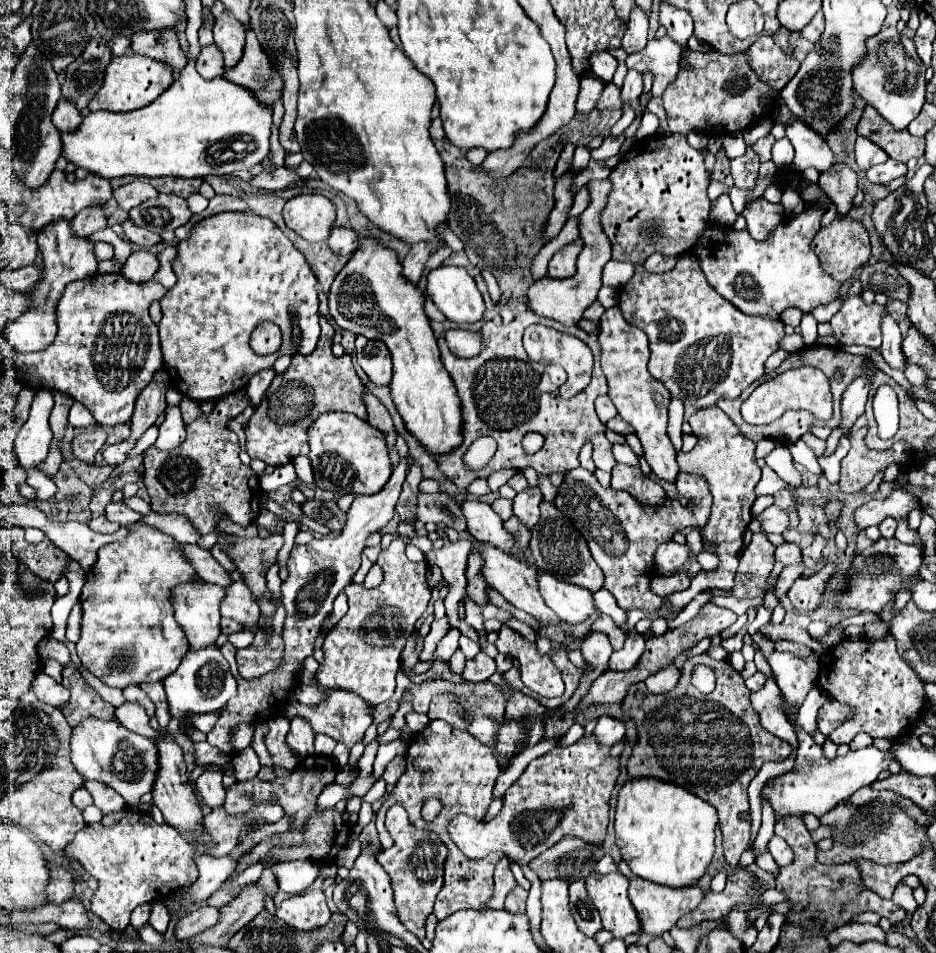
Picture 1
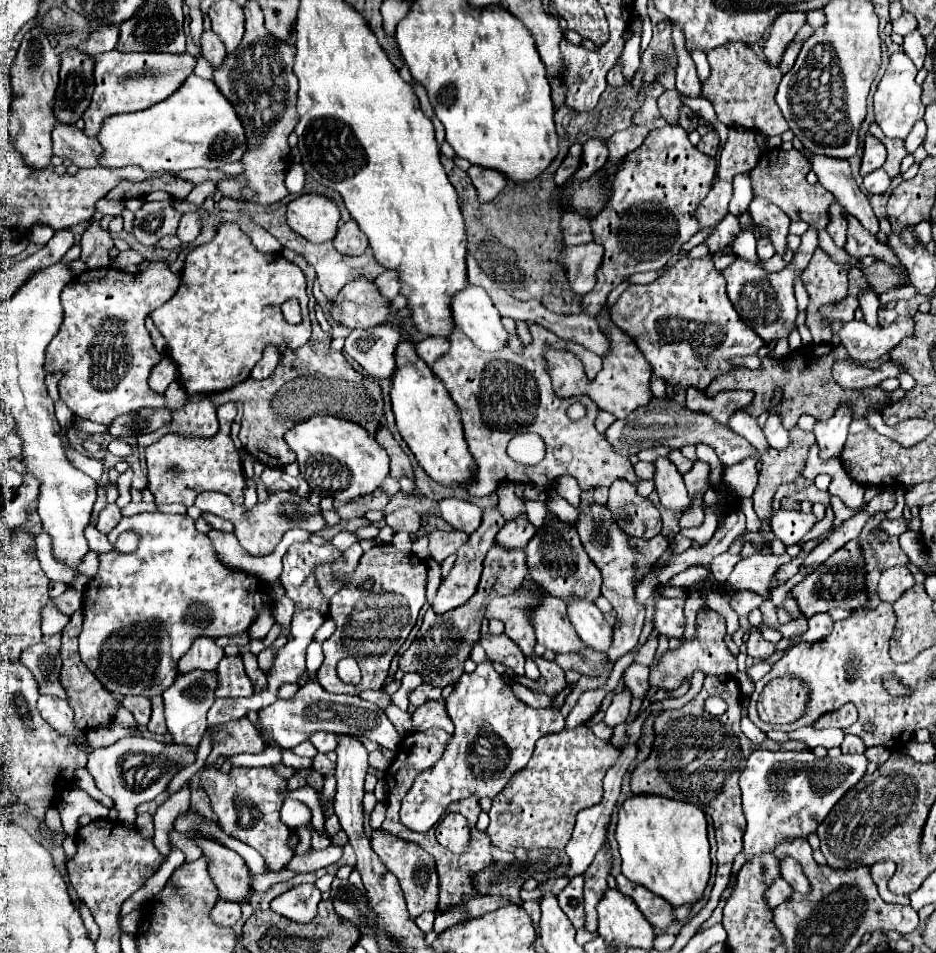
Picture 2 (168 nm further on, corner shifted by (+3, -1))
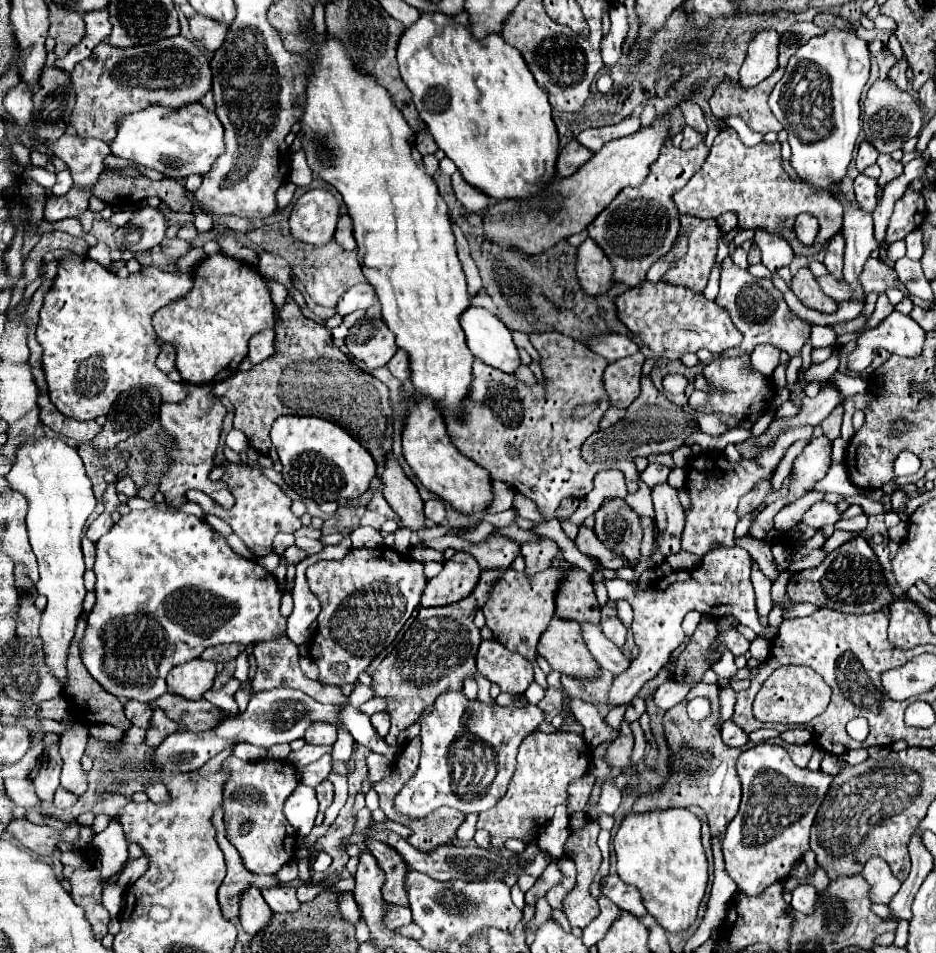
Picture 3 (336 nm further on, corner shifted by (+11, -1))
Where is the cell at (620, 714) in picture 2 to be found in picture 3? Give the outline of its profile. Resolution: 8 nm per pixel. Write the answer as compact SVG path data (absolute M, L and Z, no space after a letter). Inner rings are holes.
M734 547L730 551L710 551L710 555L702 559L700 567L692 571L674 571L668 577L662 577L660 581L650 585L648 589L640 589L638 585L628 583L624 579L608 579L606 585L608 585L608 595L612 599L626 597L630 601L634 609L634 621L632 621L634 643L640 649L638 657L630 661L630 667L614 679L608 693L610 709L632 701L632 697L642 689L642 685L666 665L670 653L684 639L682 619L688 611L700 611L702 615L710 615L710 617L734 615L742 625L754 629L756 635L766 637L768 641L778 637L778 627L760 623L756 597L750 583L750 555L740 547Z

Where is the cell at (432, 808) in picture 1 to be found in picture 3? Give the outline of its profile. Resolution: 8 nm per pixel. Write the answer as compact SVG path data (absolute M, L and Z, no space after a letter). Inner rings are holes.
M446 691L446 693L438 695L434 711L420 721L422 757L420 757L418 771L404 783L404 787L396 795L394 809L398 813L412 817L412 819L426 817L428 813L432 813L434 809L438 809L442 805L454 807L454 809L462 811L464 815L488 811L506 793L506 787L508 787L508 783L514 775L514 769L516 769L516 755L518 755L518 747L520 747L522 739L526 735L530 735L530 731L536 731L536 727L542 721L544 721L544 711L532 703L528 703L524 707L514 707L514 705L502 707L498 703L488 705L488 703L482 703L480 699L468 699L462 691ZM488 761L494 763L496 777L490 783L482 785L484 789L476 793L476 787L480 785L480 781L484 779L484 775L488 771Z

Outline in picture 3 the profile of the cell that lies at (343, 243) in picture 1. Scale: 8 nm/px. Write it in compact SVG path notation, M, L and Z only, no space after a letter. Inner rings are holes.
M342 215L340 221L338 221L338 229L334 233L334 241L346 249L346 251L352 251L356 249L356 241L354 241L354 235L352 235L352 227L350 227L350 217L348 215Z

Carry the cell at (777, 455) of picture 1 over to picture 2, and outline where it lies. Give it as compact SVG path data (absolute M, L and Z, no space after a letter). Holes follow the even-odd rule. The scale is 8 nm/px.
M736 411L730 419L728 419L728 427L736 433L736 435L742 435L744 439L748 439L760 453L768 449L768 443L766 443L766 437L756 421L756 417L744 413L744 411Z

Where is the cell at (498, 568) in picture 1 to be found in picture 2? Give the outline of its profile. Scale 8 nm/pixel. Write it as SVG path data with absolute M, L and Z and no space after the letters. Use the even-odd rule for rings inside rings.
M544 595L542 605L530 611L538 643L554 653L578 653L584 649L572 623L566 619L566 603L558 597Z

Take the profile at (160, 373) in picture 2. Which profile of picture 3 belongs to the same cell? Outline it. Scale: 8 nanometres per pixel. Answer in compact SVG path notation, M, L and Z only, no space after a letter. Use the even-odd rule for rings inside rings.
M162 345L162 351L160 351L160 355L158 355L158 359L156 359L156 367L162 371L162 373L170 373L170 371L174 371L174 347L170 347L170 345Z

